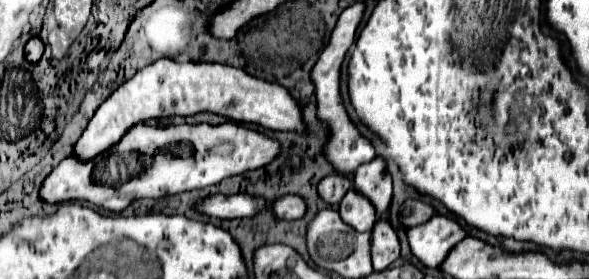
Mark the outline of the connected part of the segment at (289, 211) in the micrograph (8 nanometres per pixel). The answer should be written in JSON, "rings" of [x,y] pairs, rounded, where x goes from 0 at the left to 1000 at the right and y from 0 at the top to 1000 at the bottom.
{"rings":[[[480,703],[474,717],[467,717],[463,753],[474,781],[484,789],[508,789],[518,774],[521,760],[521,724],[511,703]]]}

